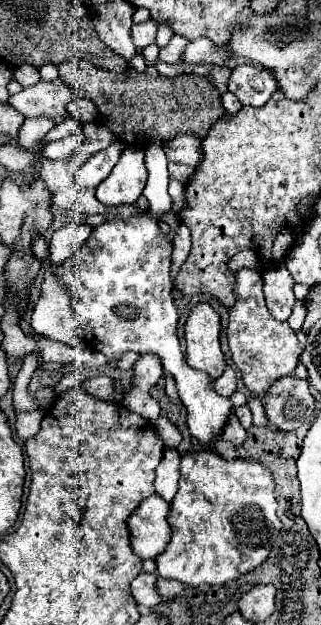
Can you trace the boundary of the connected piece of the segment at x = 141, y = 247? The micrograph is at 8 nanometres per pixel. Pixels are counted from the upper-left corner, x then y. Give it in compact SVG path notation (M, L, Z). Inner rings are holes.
M150 145L144 149L146 153L146 167L148 167L148 183L144 189L146 199L150 201L150 207L144 215L132 215L128 219L110 219L98 225L88 241L66 261L56 265L54 277L56 281L68 291L70 303L74 309L74 315L84 329L84 340L87 345L104 353L110 361L110 367L114 367L124 353L134 351L134 353L154 353L162 359L162 367L168 375L176 379L178 385L178 395L182 403L188 409L188 429L190 433L202 441L202 443L214 443L218 439L220 429L224 427L228 413L232 409L230 399L220 397L214 391L214 385L210 377L202 371L194 371L186 365L182 349L180 349L180 339L178 339L178 311L174 305L172 297L172 279L170 279L170 265L172 265L172 243L168 241L168 235L162 233L158 227L158 217L162 213L168 213L172 207L172 199L168 195L168 159L166 153L162 151L160 145Z

